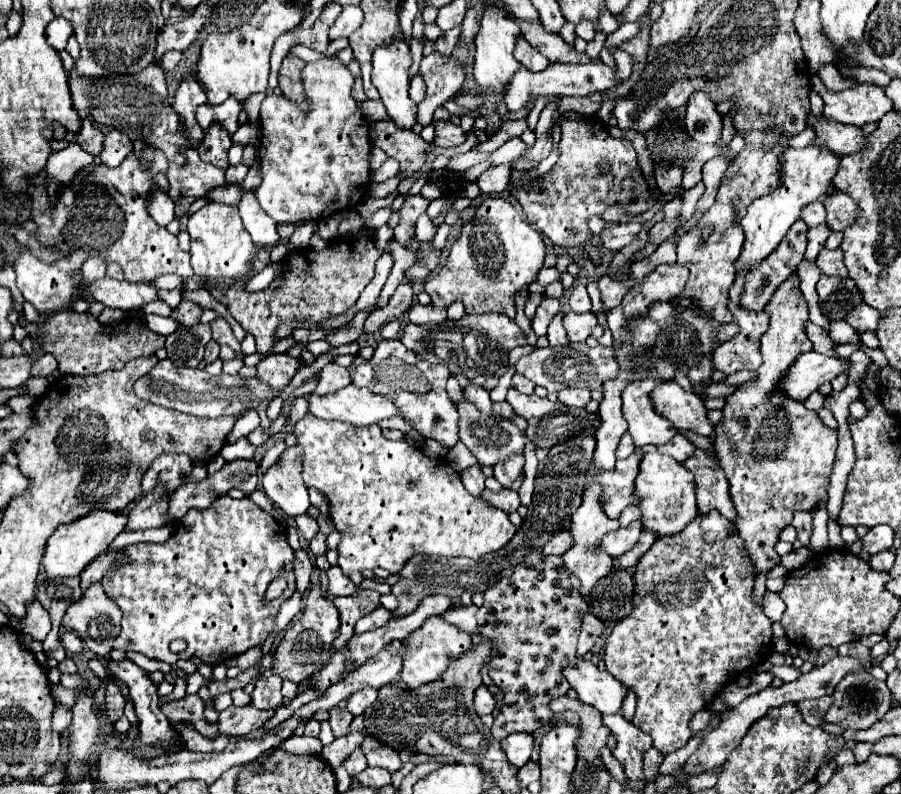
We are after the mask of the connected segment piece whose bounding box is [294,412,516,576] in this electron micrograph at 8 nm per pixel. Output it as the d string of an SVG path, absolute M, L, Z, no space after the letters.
M306 412L306 416L294 426L294 436L296 444L302 448L304 484L326 496L334 528L342 534L338 544L338 566L346 576L374 568L384 568L390 574L396 574L416 554L446 558L468 556L476 560L506 546L516 532L508 514L472 496L462 486L460 474L454 472L446 460L428 458L418 446L408 444L408 440L388 440L378 426L352 428L350 424L322 420L312 412Z

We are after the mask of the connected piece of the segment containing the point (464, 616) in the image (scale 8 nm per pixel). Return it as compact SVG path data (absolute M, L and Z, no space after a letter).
M454 606L448 612L442 614L442 618L450 624L454 624L456 628L468 632L468 634L478 634L478 624L476 624L476 610L478 606Z

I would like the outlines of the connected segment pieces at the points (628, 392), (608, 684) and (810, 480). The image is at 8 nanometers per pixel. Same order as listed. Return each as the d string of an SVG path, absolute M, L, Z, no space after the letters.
M642 378L638 382L630 382L622 392L622 412L636 448L646 444L666 444L676 434L676 428L668 424L668 420L664 420L648 400L648 392L652 392L656 384L660 384L658 378Z
M576 658L574 666L566 666L562 672L584 704L592 704L602 714L620 710L626 688L610 672L598 670L598 666L584 658Z
M792 276L780 284L772 300L768 302L770 312L770 328L760 338L760 354L764 358L762 366L756 370L756 378L740 384L734 394L726 398L724 418L716 424L716 454L718 460L728 472L730 496L734 500L736 518L734 526L744 540L746 550L752 554L756 572L768 572L780 560L774 552L774 544L784 526L792 524L792 516L798 510L812 510L820 500L826 500L828 476L832 472L834 454L836 454L836 430L824 426L818 418L818 412L808 410L804 400L794 400L780 390L780 382L784 380L786 370L796 362L796 358L808 350L812 350L812 342L806 336L804 324L808 320L808 306L802 292L790 292L792 284L800 284L800 280L792 280Z

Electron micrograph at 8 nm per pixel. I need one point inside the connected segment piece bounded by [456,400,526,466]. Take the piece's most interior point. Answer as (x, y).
(491, 441)

